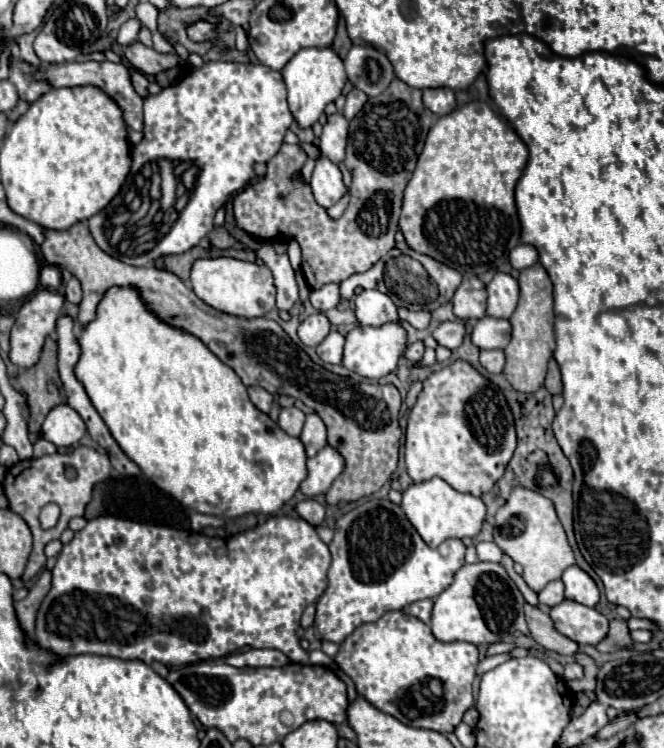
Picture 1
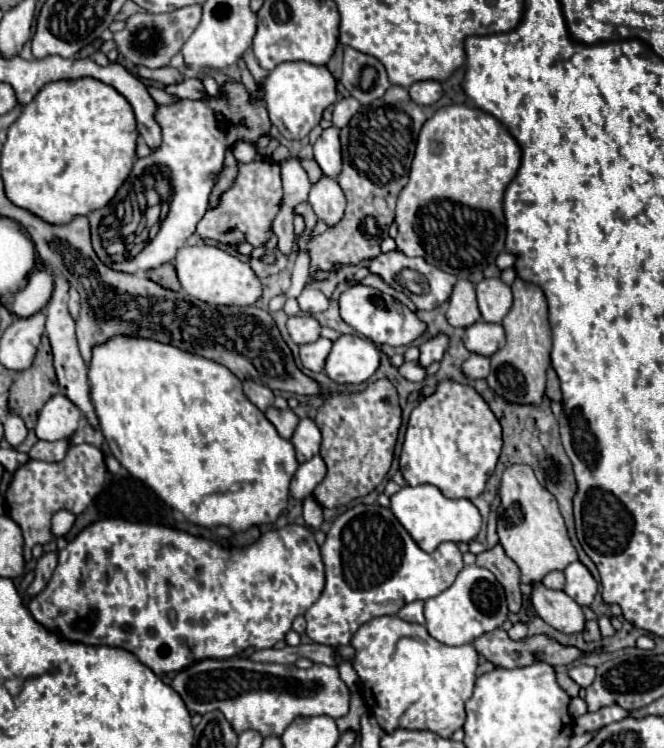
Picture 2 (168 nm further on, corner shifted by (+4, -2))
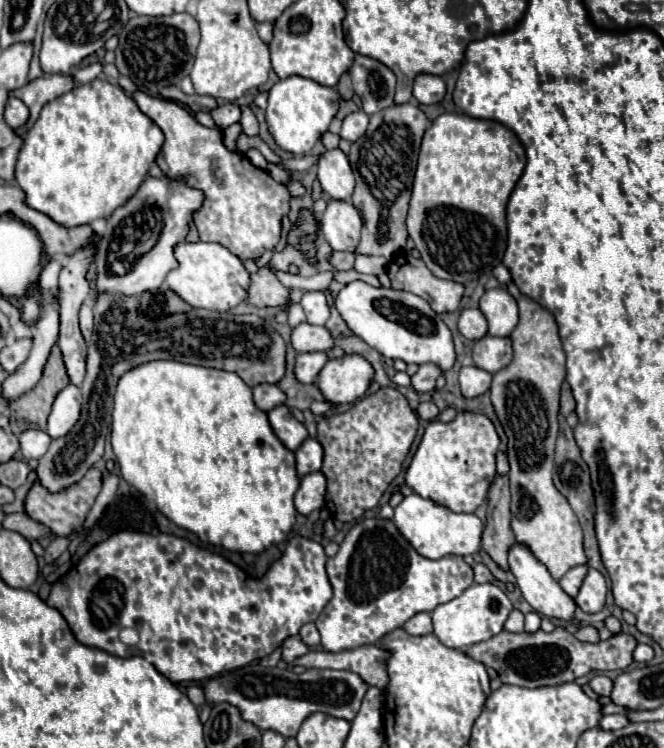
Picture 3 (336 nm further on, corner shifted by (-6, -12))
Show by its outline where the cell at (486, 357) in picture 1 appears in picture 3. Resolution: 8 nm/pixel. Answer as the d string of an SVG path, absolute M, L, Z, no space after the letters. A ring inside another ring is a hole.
M477 366L461 368L461 372L459 372L461 394L465 398L477 398L477 396L485 394L491 386L491 378L493 376L489 372L481 372L481 368L477 368Z

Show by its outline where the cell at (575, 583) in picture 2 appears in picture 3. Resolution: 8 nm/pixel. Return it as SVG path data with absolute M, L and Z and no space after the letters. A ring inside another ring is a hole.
M589 568L589 572L583 580L583 586L581 586L579 594L575 596L575 604L583 612L599 612L605 604L605 596L607 596L605 576L599 570Z

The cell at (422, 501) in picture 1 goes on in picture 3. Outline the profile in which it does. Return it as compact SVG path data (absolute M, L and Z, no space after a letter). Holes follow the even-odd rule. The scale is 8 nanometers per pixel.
M411 494L411 496L403 498L403 502L395 508L393 524L409 540L409 544L425 558L435 560L435 558L441 558L447 554L467 556L467 554L479 552L479 546L481 546L483 522L475 514L451 512L449 508L437 506L431 500L421 498L419 494Z

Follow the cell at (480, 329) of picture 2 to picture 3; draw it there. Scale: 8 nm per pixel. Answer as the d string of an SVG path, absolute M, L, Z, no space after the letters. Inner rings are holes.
M485 336L475 342L473 348L473 362L477 368L495 374L499 368L505 368L513 358L513 348L509 338Z

